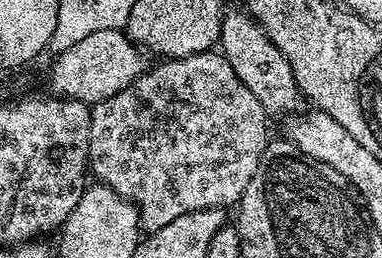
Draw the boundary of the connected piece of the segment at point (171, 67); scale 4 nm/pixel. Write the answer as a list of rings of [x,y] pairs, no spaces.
[[[210,51],[196,53],[190,57],[174,57],[162,60],[161,65],[150,68],[141,77],[136,77],[123,91],[103,99],[99,104],[90,108],[91,115],[91,139],[89,140],[89,169],[98,182],[117,190],[120,197],[126,197],[137,206],[137,213],[141,216],[141,227],[146,234],[159,231],[171,223],[171,219],[179,219],[179,215],[187,215],[191,211],[203,211],[204,209],[219,209],[222,207],[236,206],[242,195],[247,191],[247,183],[251,183],[251,175],[259,167],[261,157],[265,153],[265,146],[270,144],[269,121],[263,103],[247,91],[245,84],[235,75],[231,63],[220,52]]]

